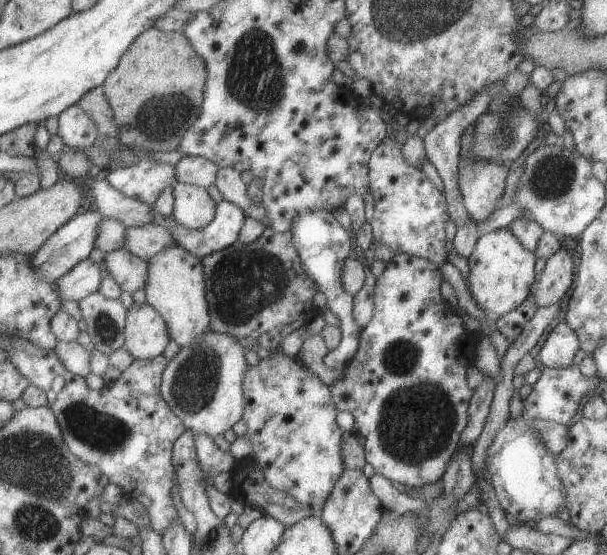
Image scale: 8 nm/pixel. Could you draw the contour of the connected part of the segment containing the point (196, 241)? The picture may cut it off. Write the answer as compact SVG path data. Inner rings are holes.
M226 199L217 203L216 218L203 229L188 228L180 224L174 216L163 215L154 205L151 214L153 219L150 223L168 227L178 245L201 259L231 247L238 241L248 217L241 206Z

